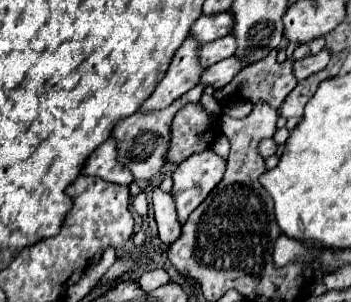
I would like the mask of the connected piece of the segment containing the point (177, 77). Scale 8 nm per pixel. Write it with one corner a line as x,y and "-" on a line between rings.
188,37
172,57
172,63
164,75
164,79
158,83
156,91
142,103
140,111
158,111
168,107
172,101
176,101
180,95
196,87
202,75
202,67
198,61
198,49
200,45
196,39

